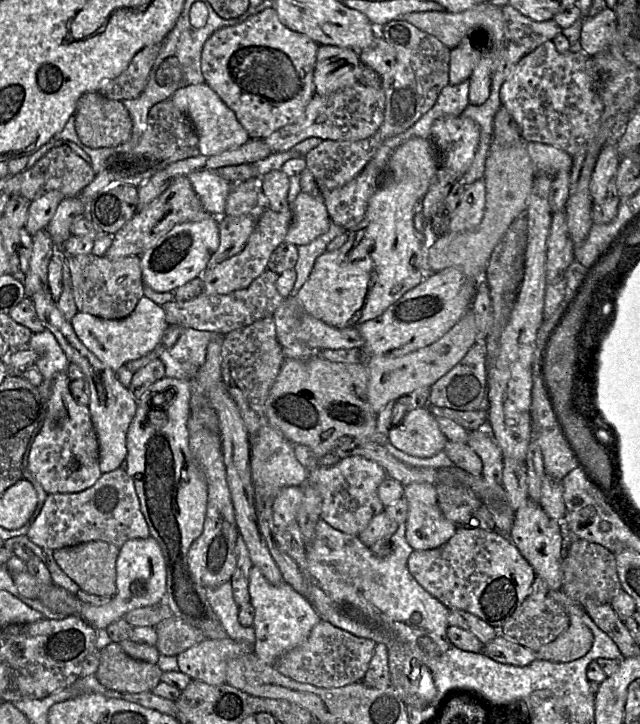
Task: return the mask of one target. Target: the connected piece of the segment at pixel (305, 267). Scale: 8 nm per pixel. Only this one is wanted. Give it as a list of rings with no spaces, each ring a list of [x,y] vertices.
[[[330,219],[330,227],[327,232],[318,236],[309,244],[297,246],[298,259],[293,268],[296,273],[296,280],[291,295],[296,295],[303,286],[311,273],[316,258],[326,251],[329,242],[344,231],[344,228],[334,224]]]

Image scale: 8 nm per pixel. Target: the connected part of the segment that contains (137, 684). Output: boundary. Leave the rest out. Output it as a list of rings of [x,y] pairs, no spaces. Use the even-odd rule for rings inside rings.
[[[111,643],[101,649],[100,663],[95,674],[101,685],[120,693],[151,692],[160,682],[163,671],[157,664],[136,660],[127,655],[117,643]]]

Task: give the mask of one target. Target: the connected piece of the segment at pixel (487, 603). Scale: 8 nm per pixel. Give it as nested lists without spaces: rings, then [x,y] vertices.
[[[457,528],[444,545],[429,550],[414,550],[408,558],[408,569],[417,582],[449,609],[469,612],[500,629],[528,598],[536,573],[520,554],[508,535],[498,531]]]

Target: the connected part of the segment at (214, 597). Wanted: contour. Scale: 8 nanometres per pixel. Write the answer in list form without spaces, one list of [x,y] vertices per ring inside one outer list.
[[[225,582],[215,588],[206,587],[206,590],[209,603],[228,636],[254,646],[255,630],[253,627],[243,626],[239,621],[239,607],[233,596],[231,582]]]

